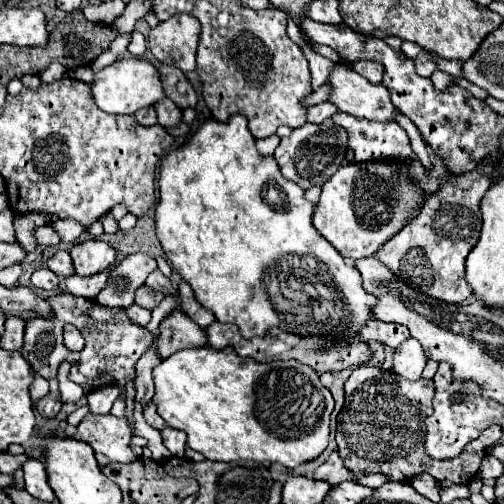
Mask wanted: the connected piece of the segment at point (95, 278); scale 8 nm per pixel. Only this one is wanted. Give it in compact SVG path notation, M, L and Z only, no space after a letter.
M103 271L103 273L97 273L97 275L89 275L89 277L69 275L63 283L65 283L65 289L67 289L71 295L75 295L75 297L85 297L85 299L95 299L97 293L105 287L107 275L109 275L109 271Z

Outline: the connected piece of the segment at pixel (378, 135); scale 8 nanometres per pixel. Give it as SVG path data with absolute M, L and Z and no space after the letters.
M335 113L333 121L343 125L349 133L347 159L351 163L371 161L371 159L389 159L389 161L407 161L413 157L409 147L407 133L395 123L375 123L367 119L357 119L347 113Z

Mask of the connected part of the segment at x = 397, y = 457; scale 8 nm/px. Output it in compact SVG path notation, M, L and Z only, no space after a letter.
M359 365L357 369L353 369L351 377L345 383L345 407L337 417L337 451L345 461L345 467L349 467L353 473L385 473L393 481L407 481L419 473L429 473L439 481L441 487L451 487L457 483L467 485L471 477L477 475L477 469L481 465L481 459L487 455L489 445L499 441L501 427L491 425L489 429L483 429L481 437L465 445L461 455L453 461L433 461L433 457L425 455L425 417L433 413L433 395L433 379L407 381L403 377L397 377L393 371L383 371L381 367L371 365Z

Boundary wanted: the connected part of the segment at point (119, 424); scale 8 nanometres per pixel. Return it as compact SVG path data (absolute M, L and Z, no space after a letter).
M85 415L85 419L77 425L75 439L85 441L93 447L97 463L109 465L113 461L131 463L135 461L135 453L129 443L133 435L133 426L127 425L125 419L113 415Z

